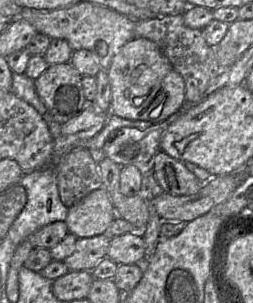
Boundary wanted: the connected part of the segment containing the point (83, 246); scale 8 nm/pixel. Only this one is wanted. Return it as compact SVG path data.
M104 234L78 238L74 252L63 262L69 271L92 271L100 260L107 257L110 240Z

